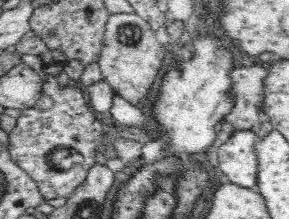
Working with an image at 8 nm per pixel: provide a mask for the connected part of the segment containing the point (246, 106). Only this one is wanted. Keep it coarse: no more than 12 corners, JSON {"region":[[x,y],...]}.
{"region":[[234,68],[234,107],[222,128],[257,129],[262,123],[267,69]]}

